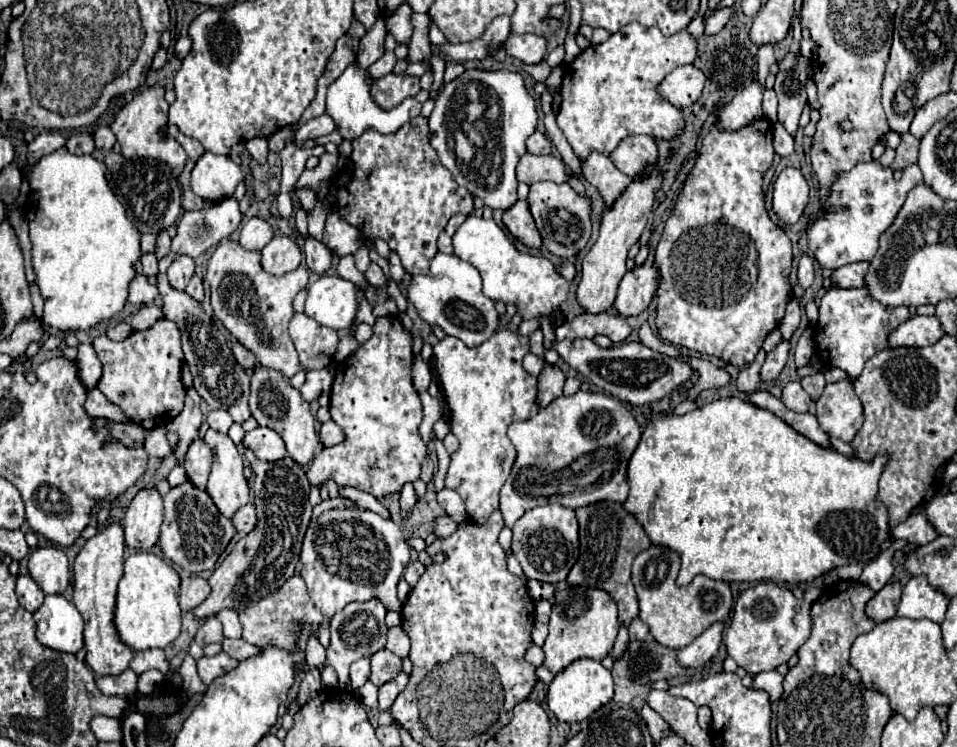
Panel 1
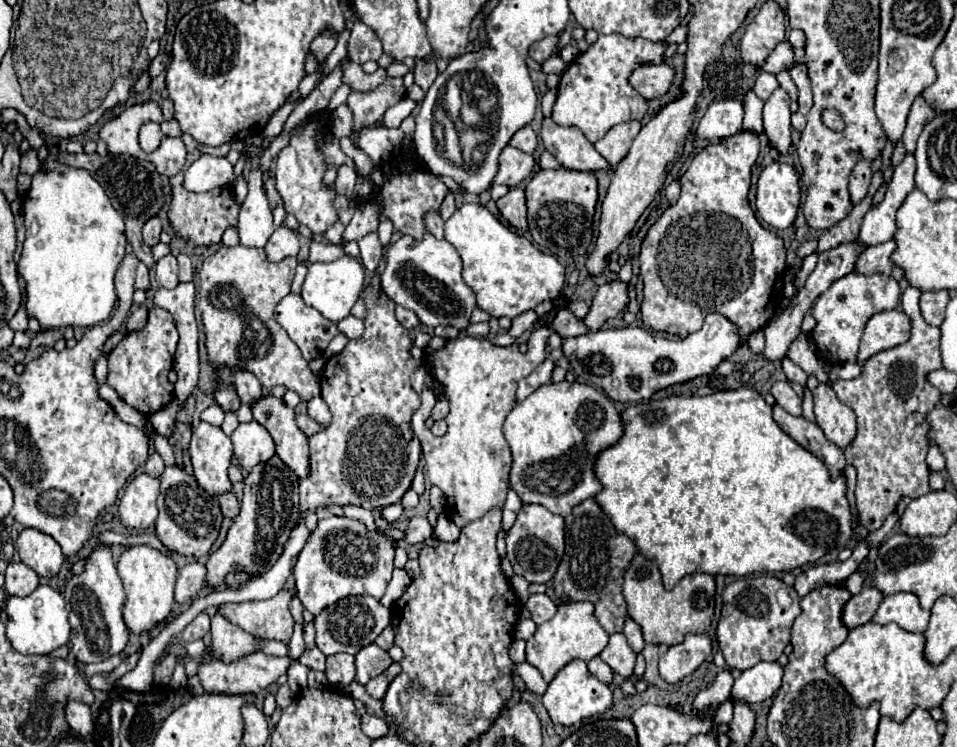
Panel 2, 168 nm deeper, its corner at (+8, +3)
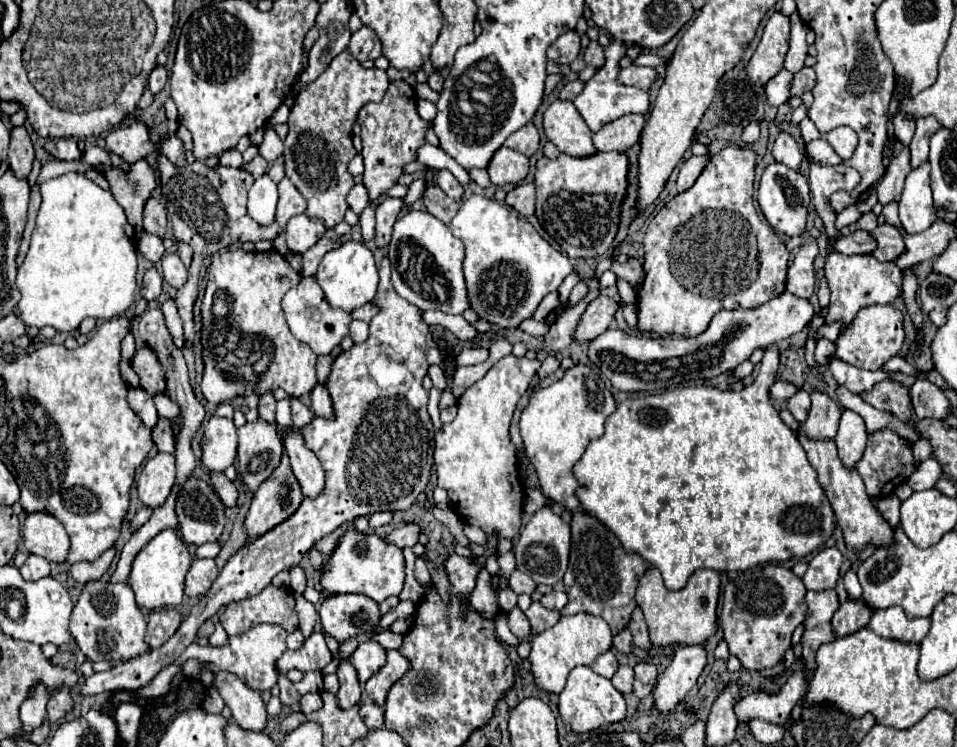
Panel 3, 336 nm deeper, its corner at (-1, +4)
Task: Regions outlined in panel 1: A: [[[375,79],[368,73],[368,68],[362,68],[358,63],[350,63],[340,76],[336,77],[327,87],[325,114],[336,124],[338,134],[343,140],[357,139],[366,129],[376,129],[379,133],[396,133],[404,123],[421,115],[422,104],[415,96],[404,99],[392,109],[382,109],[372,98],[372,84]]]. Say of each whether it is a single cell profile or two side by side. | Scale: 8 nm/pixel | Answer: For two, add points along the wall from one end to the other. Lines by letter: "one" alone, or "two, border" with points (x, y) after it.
A: one

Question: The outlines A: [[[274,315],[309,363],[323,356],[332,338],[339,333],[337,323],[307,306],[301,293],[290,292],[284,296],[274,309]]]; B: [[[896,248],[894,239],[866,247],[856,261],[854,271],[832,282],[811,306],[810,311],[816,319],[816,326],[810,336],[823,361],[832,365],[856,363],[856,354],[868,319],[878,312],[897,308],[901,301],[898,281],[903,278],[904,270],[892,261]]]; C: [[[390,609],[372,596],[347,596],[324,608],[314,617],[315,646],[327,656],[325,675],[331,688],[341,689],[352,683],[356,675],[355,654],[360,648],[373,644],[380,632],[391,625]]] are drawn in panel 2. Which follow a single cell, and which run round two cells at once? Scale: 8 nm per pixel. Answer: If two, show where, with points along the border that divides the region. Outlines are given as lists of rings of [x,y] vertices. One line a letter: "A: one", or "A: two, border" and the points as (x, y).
A: one
B: two, border (854, 271), (865, 274), (882, 272), (891, 275), (897, 281)
C: two, border (354, 655), (339, 652), (330, 654), (327, 657)

